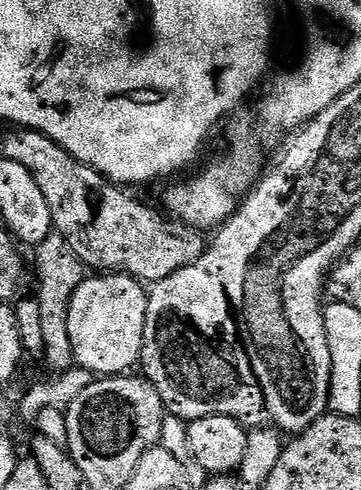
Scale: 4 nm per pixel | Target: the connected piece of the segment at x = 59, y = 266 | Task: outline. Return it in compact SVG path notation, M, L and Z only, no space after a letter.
M53 233L36 248L36 274L40 293L40 313L42 314L42 334L44 342L44 360L54 369L63 372L75 365L72 338L69 334L69 307L77 288L87 279L87 267L77 258L73 246L60 233Z

